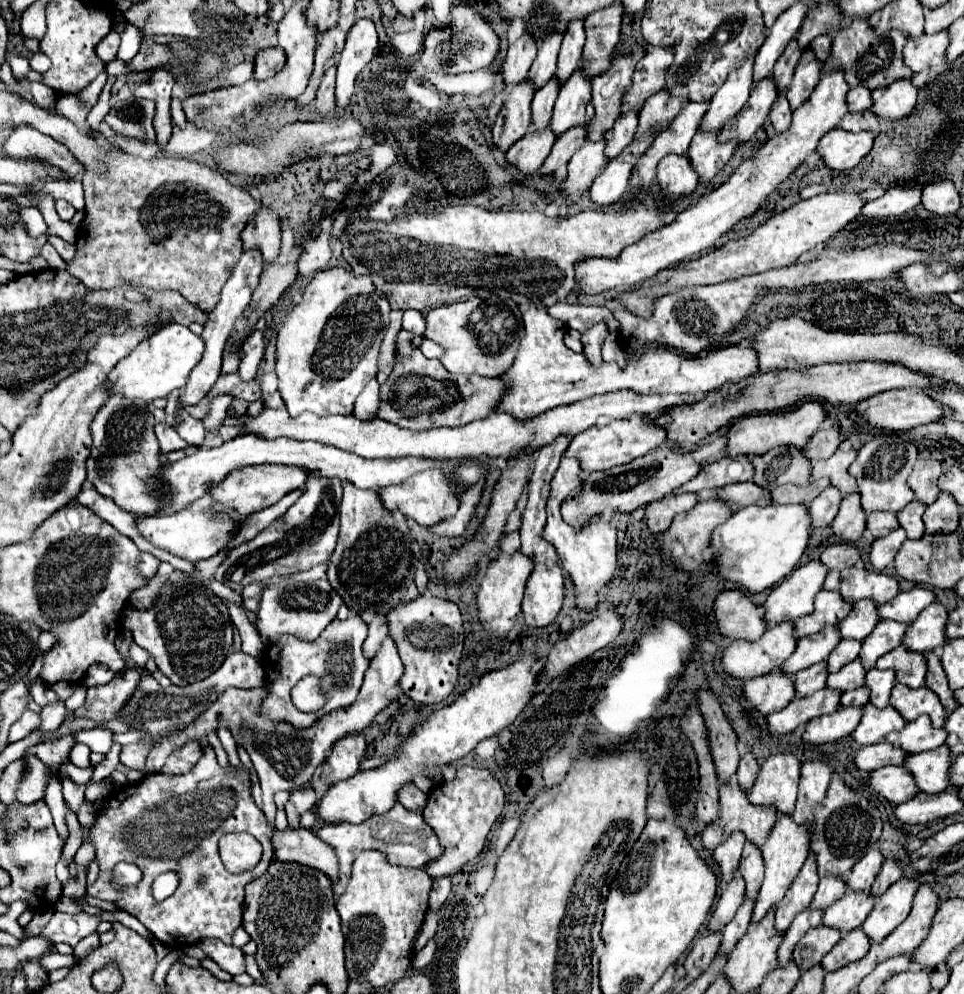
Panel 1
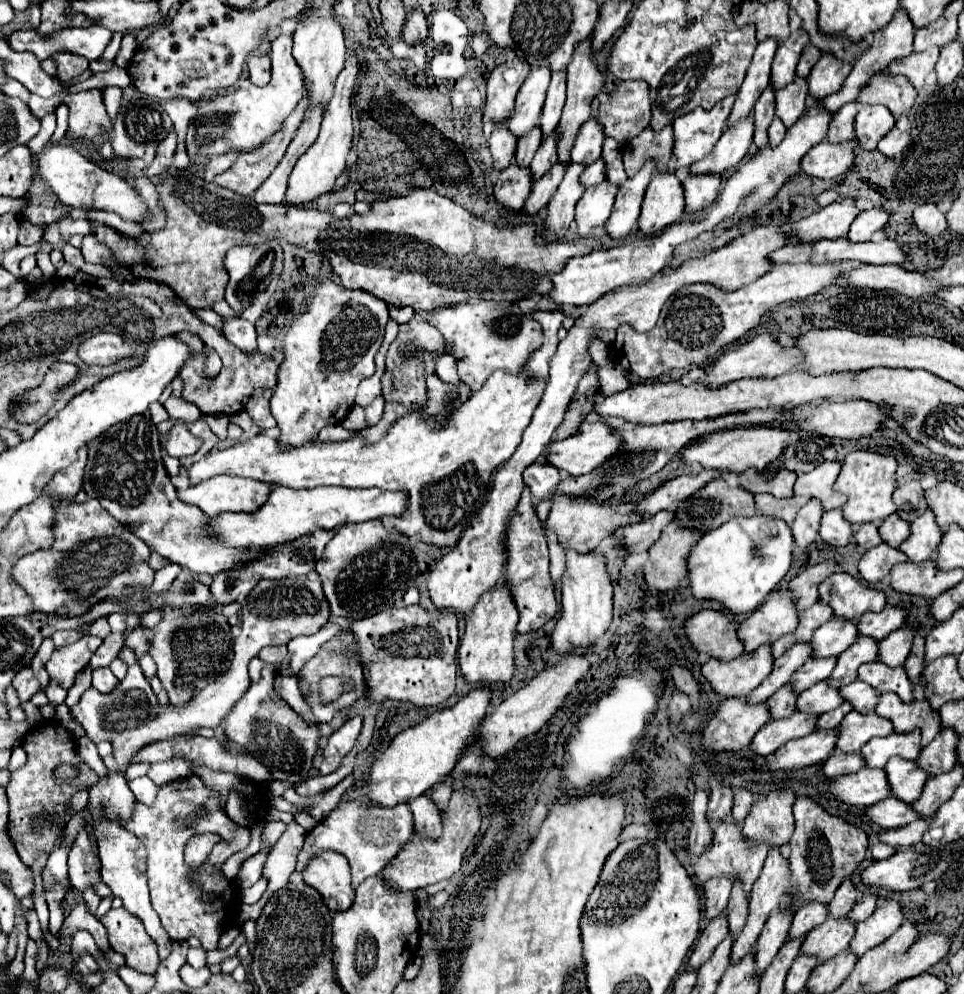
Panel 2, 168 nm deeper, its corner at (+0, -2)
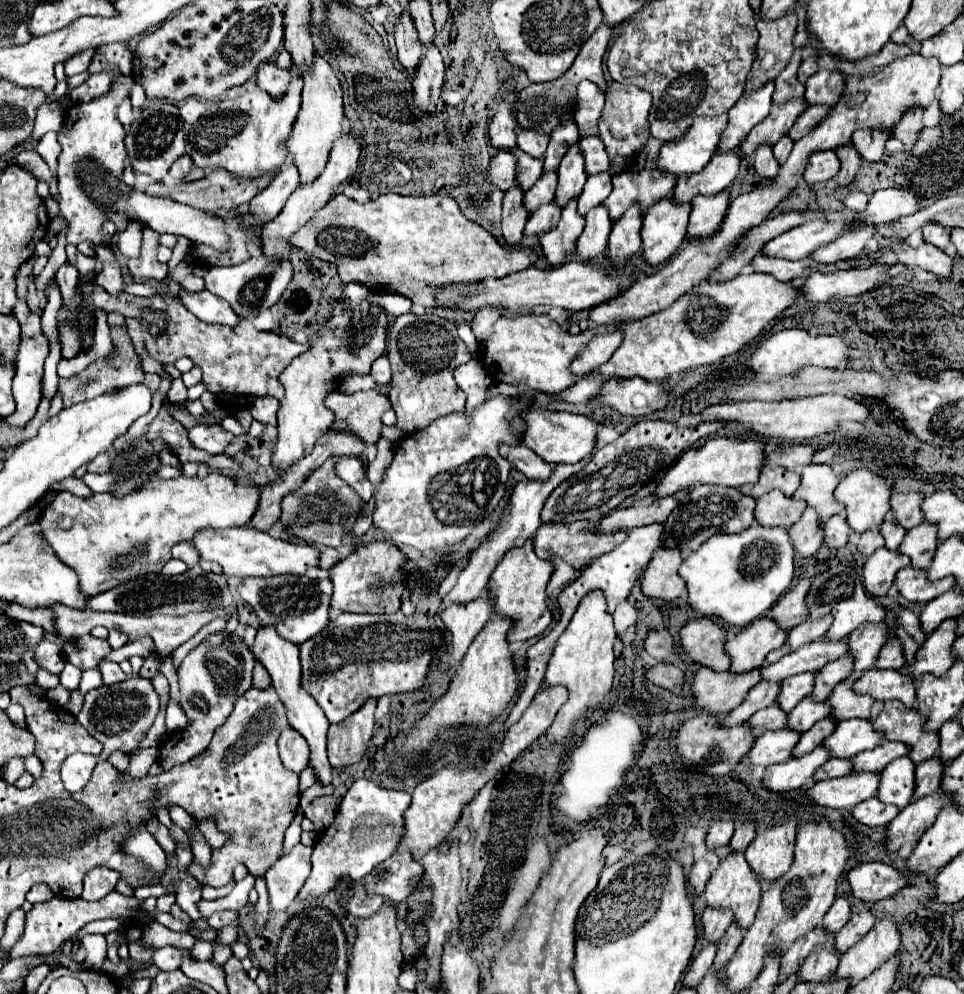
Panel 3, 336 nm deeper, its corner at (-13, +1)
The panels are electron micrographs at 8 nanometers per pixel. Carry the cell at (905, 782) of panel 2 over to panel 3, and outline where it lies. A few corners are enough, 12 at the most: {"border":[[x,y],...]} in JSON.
{"border":[[909,757],[881,771],[877,799],[899,809],[911,803],[915,765]]}

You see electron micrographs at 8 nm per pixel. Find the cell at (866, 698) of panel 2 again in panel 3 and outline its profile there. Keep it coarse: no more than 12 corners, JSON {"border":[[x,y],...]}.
{"border":[[839,683],[827,697],[829,719],[867,719],[873,699]]}

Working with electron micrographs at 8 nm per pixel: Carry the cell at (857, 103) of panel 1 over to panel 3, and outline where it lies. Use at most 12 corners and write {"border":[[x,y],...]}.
{"border":[[843,145],[837,149],[841,169],[837,185],[853,183],[861,157],[855,147]]}

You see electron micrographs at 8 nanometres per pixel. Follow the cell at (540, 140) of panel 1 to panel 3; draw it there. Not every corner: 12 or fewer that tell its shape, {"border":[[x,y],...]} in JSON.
{"border":[[511,187],[503,199],[503,239],[523,239],[527,211],[523,191]]}

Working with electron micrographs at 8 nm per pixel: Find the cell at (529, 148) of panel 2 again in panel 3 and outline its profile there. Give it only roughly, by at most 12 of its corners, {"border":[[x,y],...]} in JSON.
{"border":[[519,149],[515,183],[529,191],[543,173],[541,159]]}

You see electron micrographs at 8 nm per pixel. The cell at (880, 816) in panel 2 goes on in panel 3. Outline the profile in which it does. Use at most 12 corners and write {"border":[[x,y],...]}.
{"border":[[865,799],[851,815],[867,827],[885,827],[897,817],[895,805]]}

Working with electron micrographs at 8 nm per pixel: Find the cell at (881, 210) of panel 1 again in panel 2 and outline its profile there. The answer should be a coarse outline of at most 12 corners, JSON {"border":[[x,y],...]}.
{"border":[[884,206],[860,212],[850,226],[852,242],[866,242],[890,220]]}

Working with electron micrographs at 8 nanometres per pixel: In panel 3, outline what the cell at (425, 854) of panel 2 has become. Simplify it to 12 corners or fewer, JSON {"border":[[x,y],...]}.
{"border":[[395,853],[361,883],[367,895],[401,903],[423,867]]}

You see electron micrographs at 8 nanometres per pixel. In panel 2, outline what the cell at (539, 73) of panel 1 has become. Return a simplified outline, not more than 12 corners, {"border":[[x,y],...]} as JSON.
{"border":[[534,66],[518,92],[508,128],[524,136],[538,124],[550,66]]}

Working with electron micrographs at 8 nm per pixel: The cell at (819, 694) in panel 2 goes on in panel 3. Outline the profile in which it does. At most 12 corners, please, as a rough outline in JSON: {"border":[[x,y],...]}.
{"border":[[805,697],[787,713],[787,727],[805,733],[829,707]]}

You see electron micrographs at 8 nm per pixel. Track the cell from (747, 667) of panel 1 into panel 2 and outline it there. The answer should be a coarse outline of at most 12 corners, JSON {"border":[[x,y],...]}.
{"border":[[772,644],[730,662],[710,658],[702,676],[730,696],[748,696],[774,666]]}

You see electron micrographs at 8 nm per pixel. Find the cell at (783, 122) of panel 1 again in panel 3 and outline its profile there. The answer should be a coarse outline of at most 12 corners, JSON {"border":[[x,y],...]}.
{"border":[[787,135],[773,147],[779,165],[787,161],[793,141]]}

